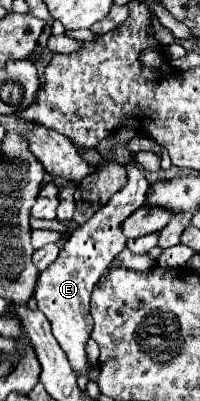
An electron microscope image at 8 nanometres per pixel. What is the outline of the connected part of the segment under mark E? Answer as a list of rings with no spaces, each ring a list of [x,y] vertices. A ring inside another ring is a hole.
[[[134,158],[126,162],[128,180],[122,188],[122,192],[116,192],[84,226],[76,228],[66,242],[66,246],[60,250],[60,256],[56,262],[40,272],[34,298],[38,302],[38,308],[44,312],[44,316],[52,324],[52,334],[58,340],[60,348],[64,350],[70,366],[74,368],[76,376],[90,376],[92,364],[86,356],[86,342],[90,338],[90,294],[96,282],[100,280],[102,272],[108,268],[108,264],[114,260],[116,254],[120,254],[126,246],[126,236],[122,234],[122,222],[140,206],[144,206],[148,180],[144,178],[144,170],[134,164]]]

